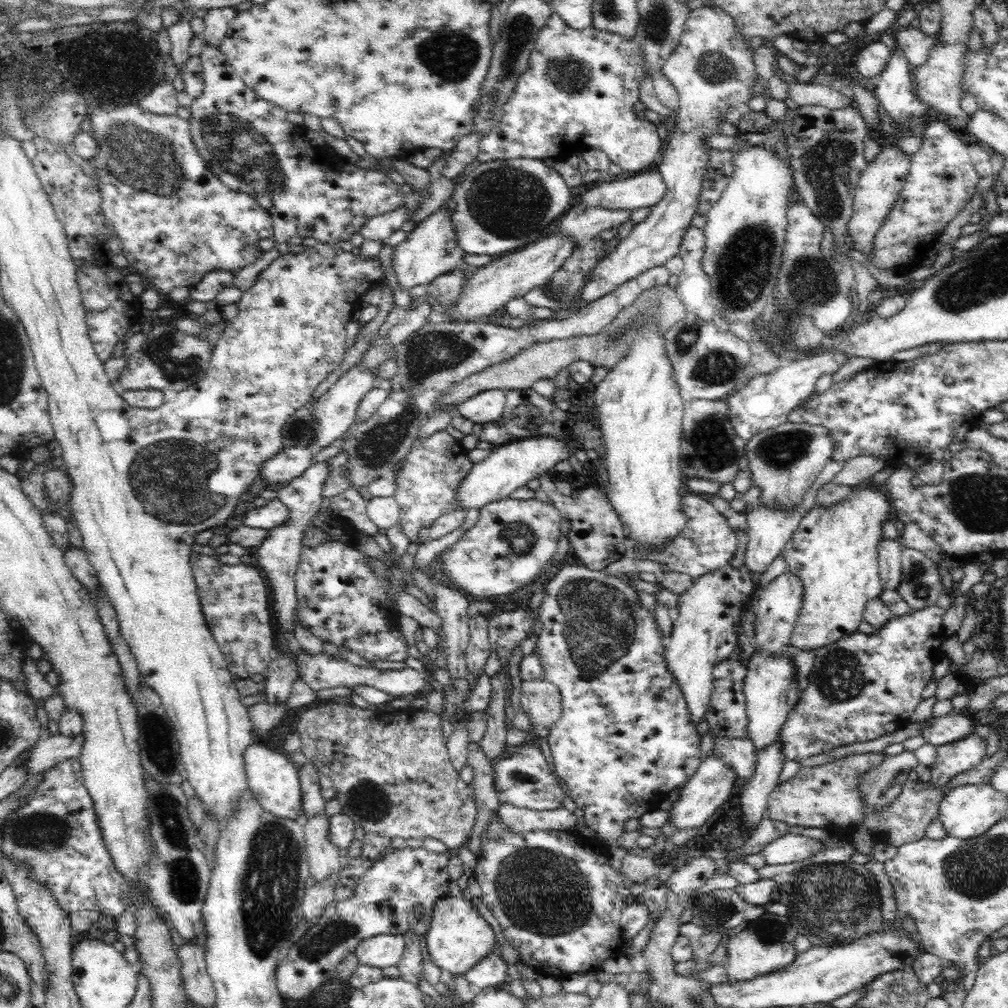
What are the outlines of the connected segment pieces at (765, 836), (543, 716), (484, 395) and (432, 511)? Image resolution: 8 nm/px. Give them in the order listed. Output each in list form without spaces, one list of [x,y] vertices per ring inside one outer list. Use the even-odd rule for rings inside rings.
[[[764,818],[744,846],[741,848],[732,848],[732,850],[724,850],[727,854],[726,863],[740,861],[741,856],[760,852],[766,844],[774,842],[776,838],[788,835],[790,828],[792,828],[792,826],[771,820],[770,818]]]
[[[546,680],[521,682],[521,704],[533,726],[547,727],[562,714],[558,687]]]
[[[488,389],[476,393],[472,398],[457,406],[457,414],[464,416],[473,424],[483,426],[486,423],[497,424],[503,416],[506,405],[504,391]]]
[[[445,430],[436,431],[424,440],[416,438],[412,442],[408,454],[400,462],[402,468],[395,473],[396,490],[393,494],[399,504],[399,523],[410,542],[422,546],[418,530],[432,526],[432,522],[436,522],[442,514],[459,509],[456,488],[473,466],[467,454],[468,451],[462,447],[460,440],[454,439]]]

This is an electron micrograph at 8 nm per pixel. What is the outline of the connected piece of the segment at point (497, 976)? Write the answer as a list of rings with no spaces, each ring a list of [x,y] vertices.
[[[490,951],[488,956],[482,958],[476,966],[472,966],[464,976],[472,989],[480,992],[506,983],[509,979],[507,970],[506,961],[494,951]]]

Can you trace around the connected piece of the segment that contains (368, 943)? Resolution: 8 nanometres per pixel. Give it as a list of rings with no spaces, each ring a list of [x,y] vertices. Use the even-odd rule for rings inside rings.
[[[379,934],[362,940],[353,953],[358,964],[383,969],[397,966],[404,948],[402,935]]]

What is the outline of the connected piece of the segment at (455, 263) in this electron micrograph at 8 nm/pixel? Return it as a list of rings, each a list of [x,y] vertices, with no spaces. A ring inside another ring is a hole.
[[[442,204],[436,212],[416,223],[416,228],[406,234],[404,241],[396,244],[393,248],[393,268],[400,287],[410,291],[414,286],[431,284],[432,280],[453,272],[462,265],[464,256],[465,252],[458,244],[449,210]]]

